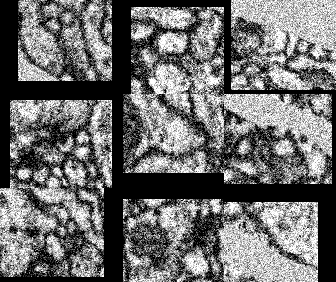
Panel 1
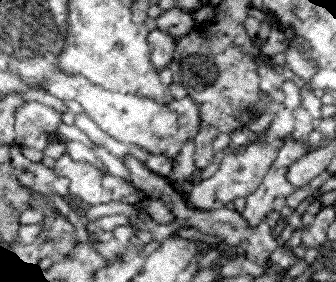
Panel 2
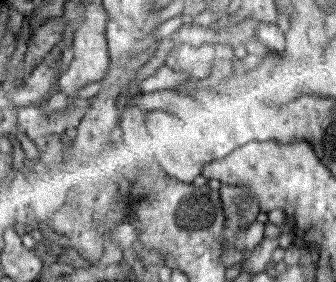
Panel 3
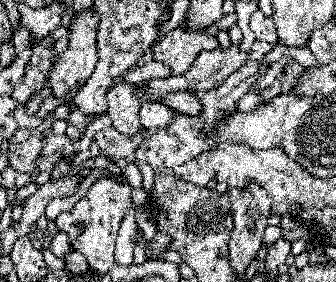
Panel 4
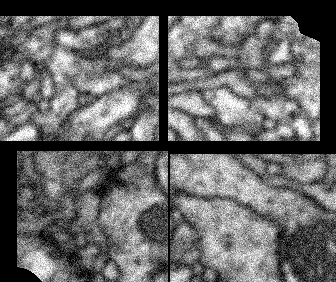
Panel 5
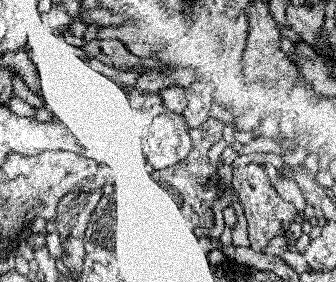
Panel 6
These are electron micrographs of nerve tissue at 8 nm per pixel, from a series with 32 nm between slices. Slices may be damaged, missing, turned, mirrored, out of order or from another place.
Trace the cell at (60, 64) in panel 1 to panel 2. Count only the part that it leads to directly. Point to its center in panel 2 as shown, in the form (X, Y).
(174, 252)

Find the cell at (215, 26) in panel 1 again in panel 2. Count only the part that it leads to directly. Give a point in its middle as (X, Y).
(183, 167)

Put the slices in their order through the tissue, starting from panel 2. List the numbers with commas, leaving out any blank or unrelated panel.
2, 5, 3, 6, 4, 1

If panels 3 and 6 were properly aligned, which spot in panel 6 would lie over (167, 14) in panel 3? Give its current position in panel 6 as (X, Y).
(184, 9)

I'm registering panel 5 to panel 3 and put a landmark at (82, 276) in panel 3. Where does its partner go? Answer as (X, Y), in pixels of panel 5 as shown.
(31, 215)

